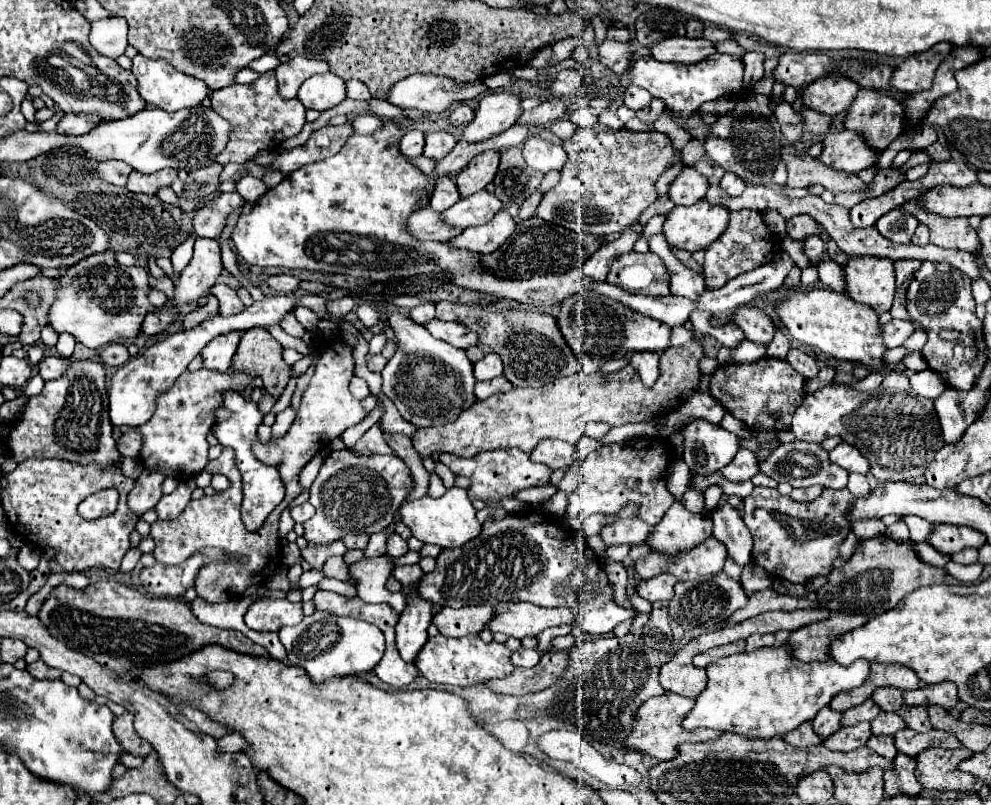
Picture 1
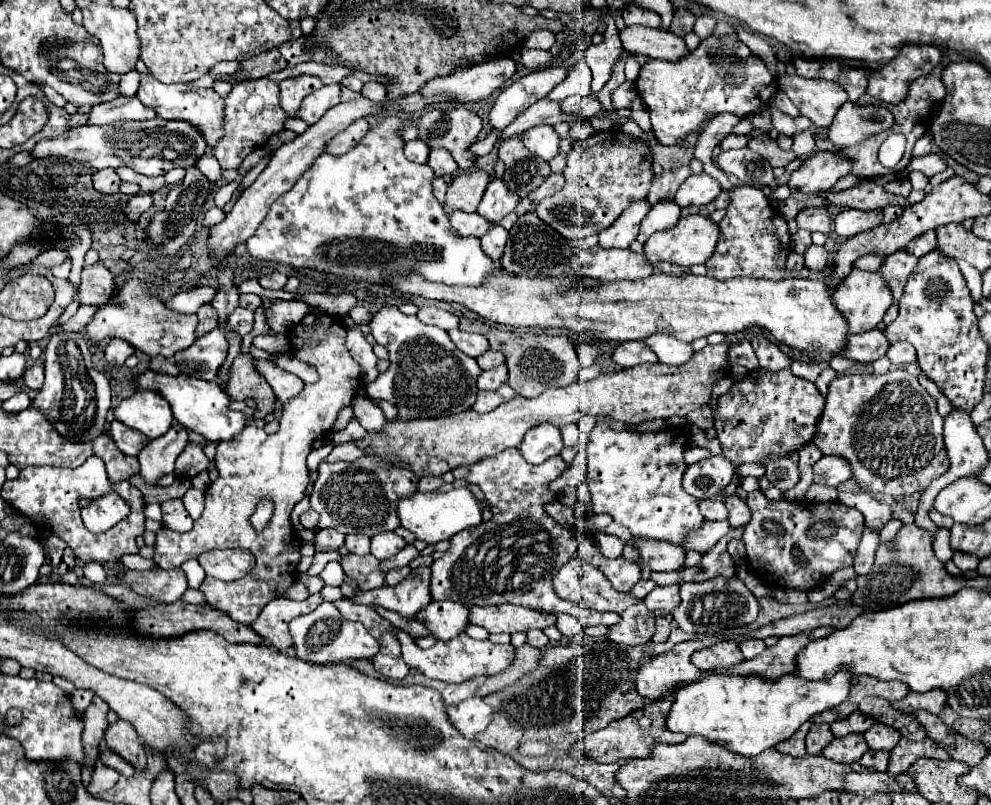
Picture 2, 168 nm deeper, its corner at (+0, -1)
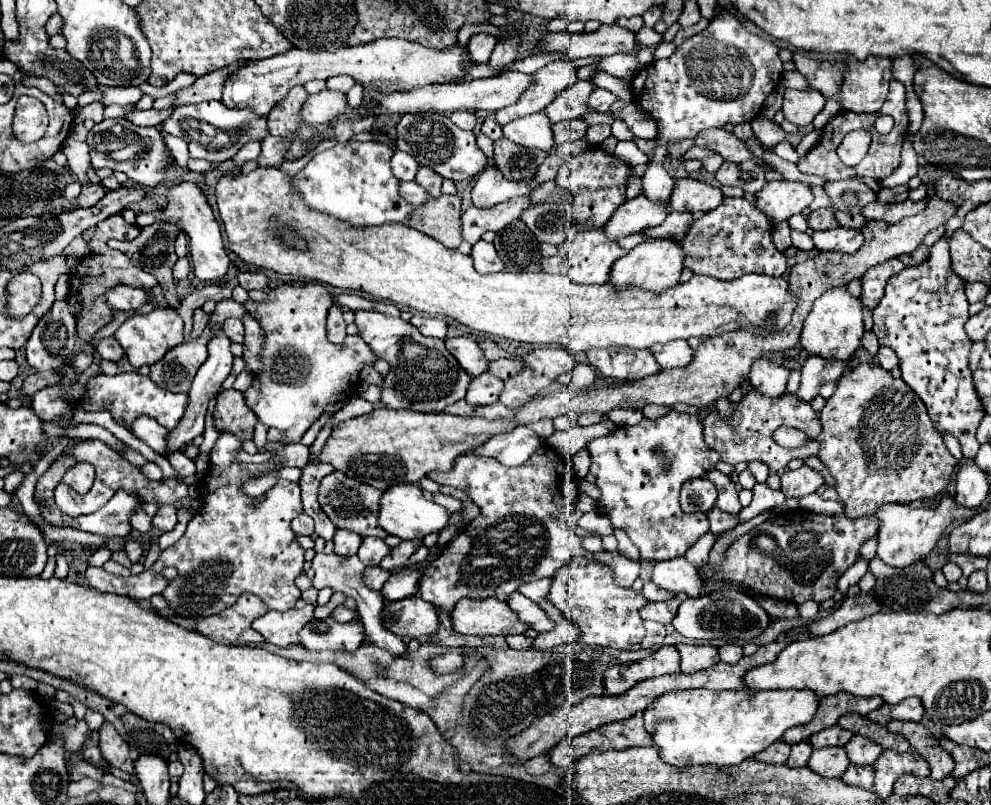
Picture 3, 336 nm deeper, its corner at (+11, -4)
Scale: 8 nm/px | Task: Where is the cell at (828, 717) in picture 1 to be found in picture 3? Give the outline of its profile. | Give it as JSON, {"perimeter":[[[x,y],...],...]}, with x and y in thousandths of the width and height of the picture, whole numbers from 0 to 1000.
{"perimeter":[[[815,920],[805,923],[805,925],[799,928],[799,935],[797,935],[793,950],[797,950],[797,953],[811,953],[815,948],[815,943],[817,943],[817,935],[819,935],[819,930],[817,930]]]}

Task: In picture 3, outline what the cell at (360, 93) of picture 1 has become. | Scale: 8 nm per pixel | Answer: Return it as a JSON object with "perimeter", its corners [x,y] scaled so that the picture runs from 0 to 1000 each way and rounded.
{"perimeter":[[[341,93],[341,96],[333,96],[333,98],[329,98],[329,106],[331,106],[333,111],[341,111],[341,113],[351,116],[353,108],[357,106],[357,98],[355,98],[355,96],[349,96],[349,93]]]}

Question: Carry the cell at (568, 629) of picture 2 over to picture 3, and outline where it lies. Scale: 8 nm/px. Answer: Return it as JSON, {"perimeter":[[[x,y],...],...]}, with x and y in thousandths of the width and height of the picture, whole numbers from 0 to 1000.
{"perimeter":[[[519,734],[513,742],[513,754],[523,764],[523,769],[535,779],[539,779],[543,786],[551,786],[559,781],[559,771],[533,742],[529,742],[527,737]]]}

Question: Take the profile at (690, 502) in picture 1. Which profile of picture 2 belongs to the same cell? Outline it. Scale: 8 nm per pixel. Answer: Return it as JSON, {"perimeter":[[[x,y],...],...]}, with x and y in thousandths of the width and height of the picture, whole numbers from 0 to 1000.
{"perimeter":[[[721,619],[705,621],[703,626],[705,626],[707,639],[711,639],[713,646],[732,646],[734,643],[734,631],[728,621],[721,621]]]}

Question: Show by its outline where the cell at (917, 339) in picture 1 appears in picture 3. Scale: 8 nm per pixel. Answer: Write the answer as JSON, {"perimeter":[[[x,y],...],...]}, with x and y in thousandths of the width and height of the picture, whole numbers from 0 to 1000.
{"perimeter":[[[892,429],[886,434],[884,443],[886,443],[886,451],[888,451],[892,458],[896,458],[896,461],[898,461],[898,458],[902,458],[902,456],[904,456],[904,451],[906,451],[906,448],[904,448],[904,443],[902,443],[902,436],[900,436],[898,431],[892,431]]]}

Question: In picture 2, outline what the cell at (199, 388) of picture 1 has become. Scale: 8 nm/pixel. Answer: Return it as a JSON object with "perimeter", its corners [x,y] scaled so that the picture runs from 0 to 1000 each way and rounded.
{"perimeter":[[[189,549],[187,559],[181,564],[179,574],[177,574],[177,584],[175,589],[181,594],[181,591],[199,591],[201,586],[205,586],[209,581],[211,571],[205,561],[205,554],[203,552],[197,552],[197,549]]]}

